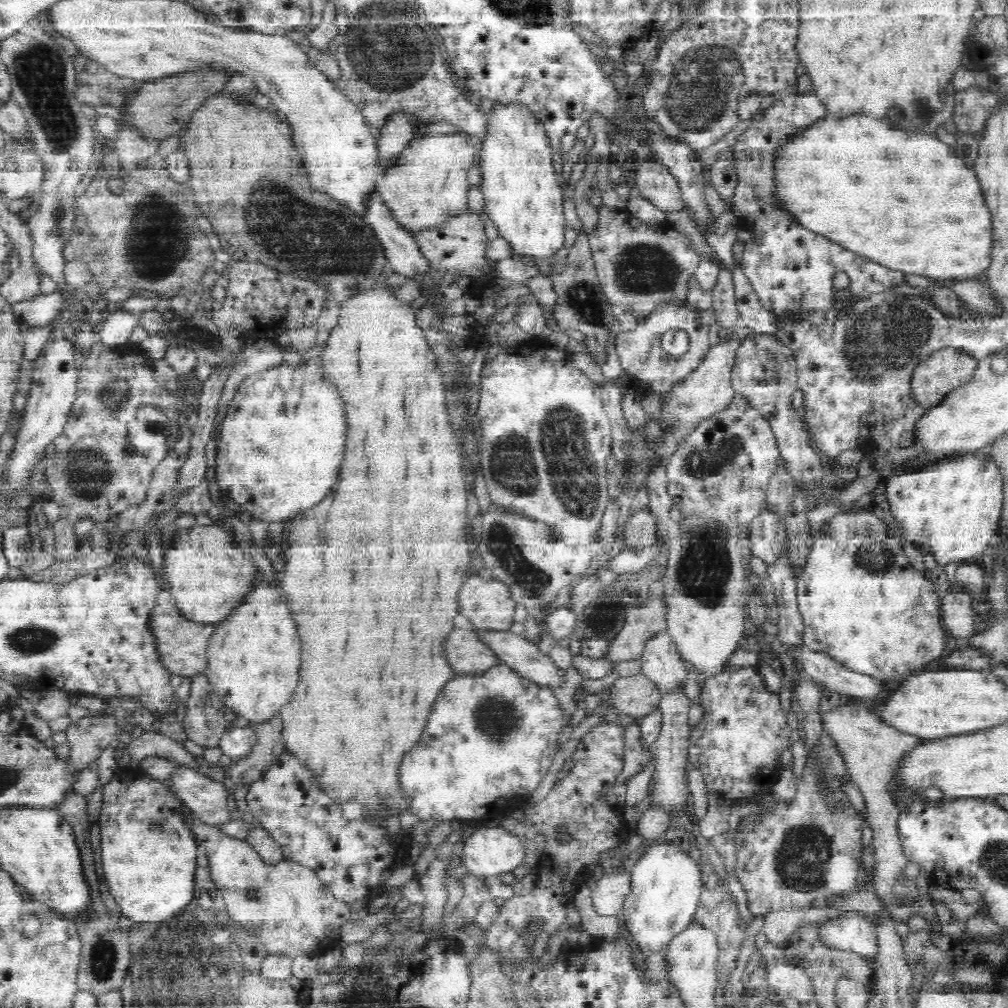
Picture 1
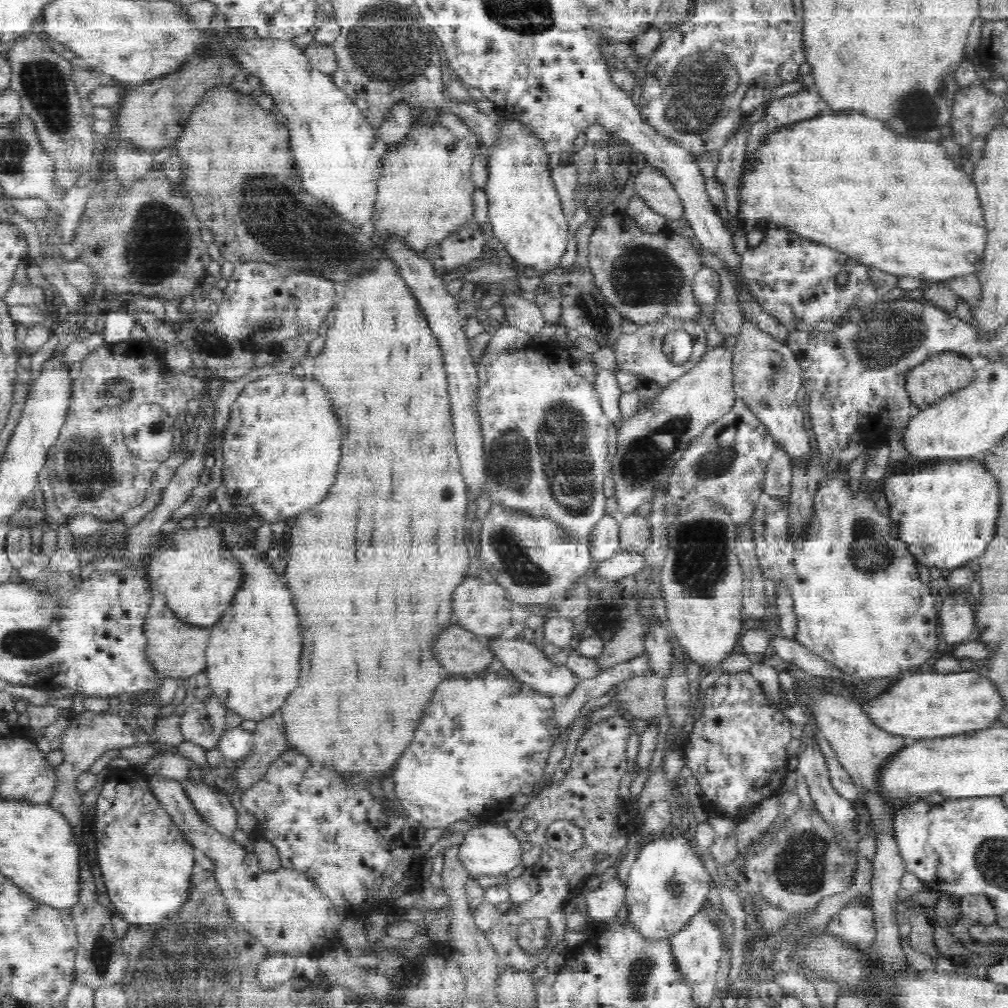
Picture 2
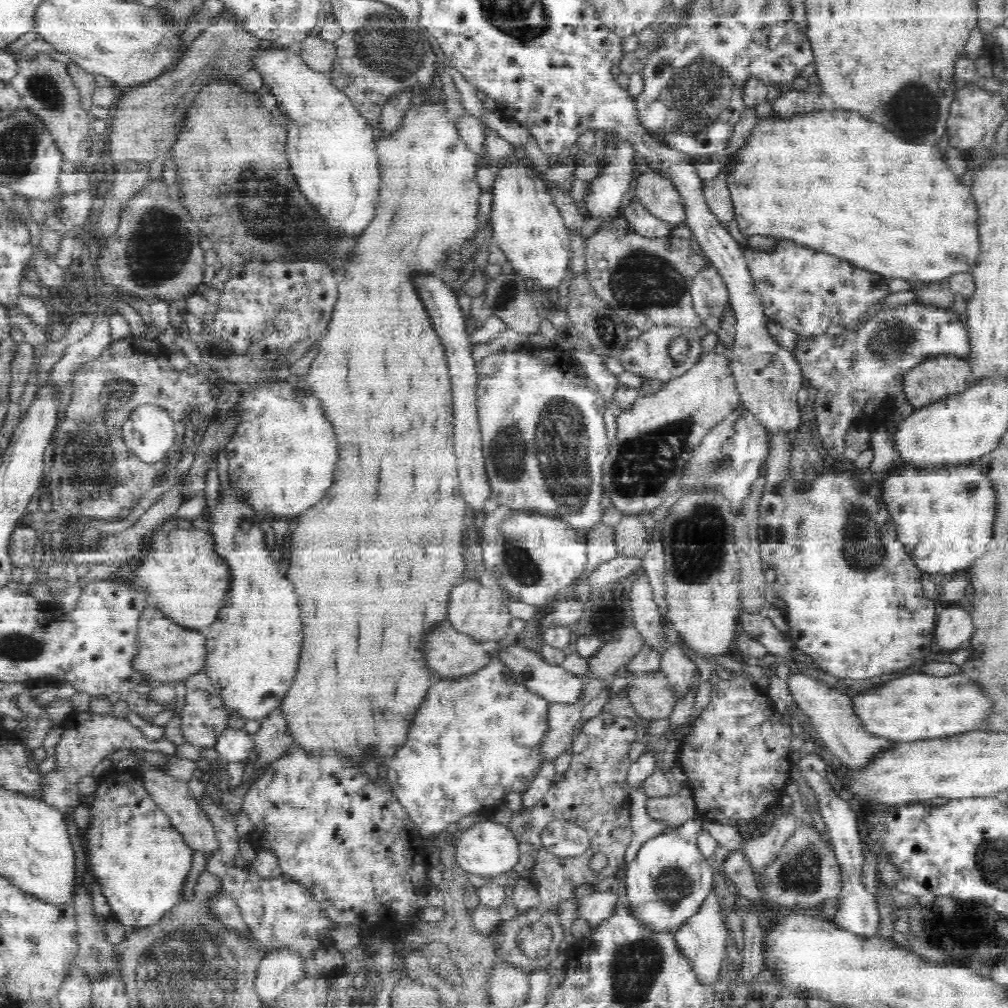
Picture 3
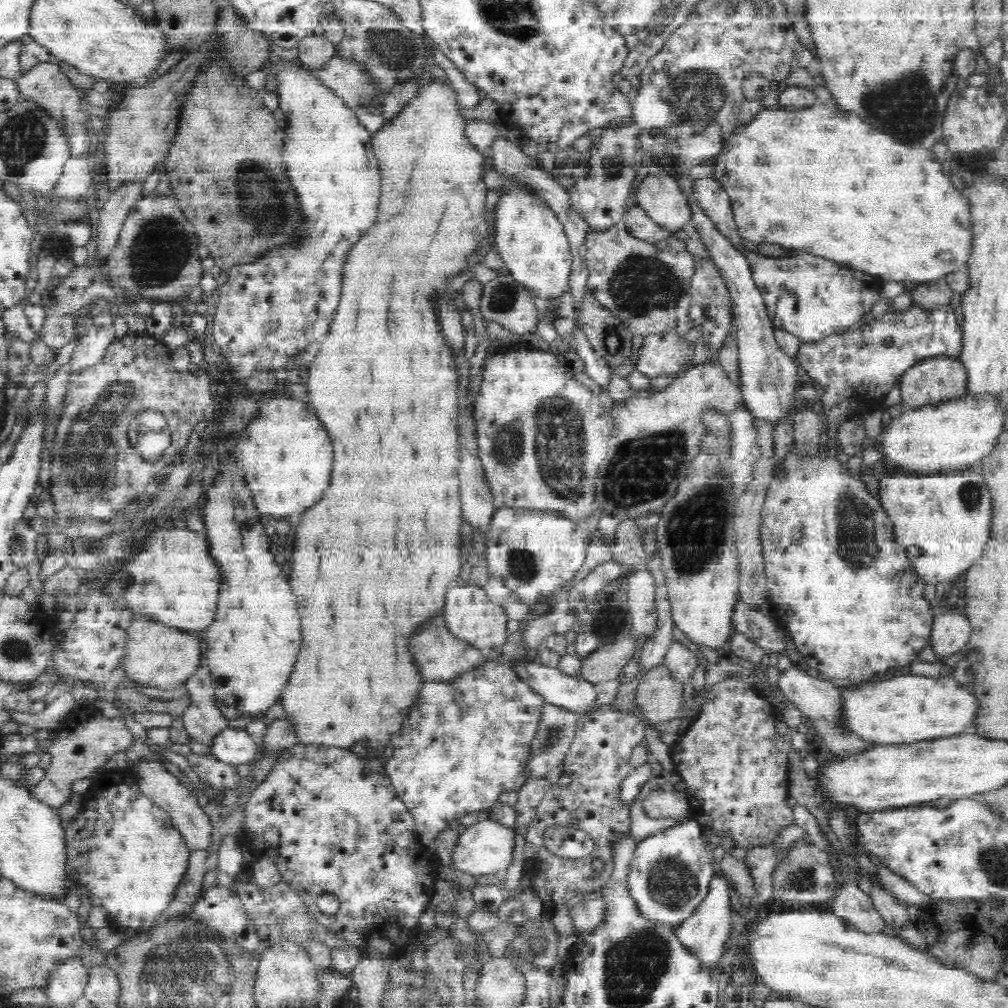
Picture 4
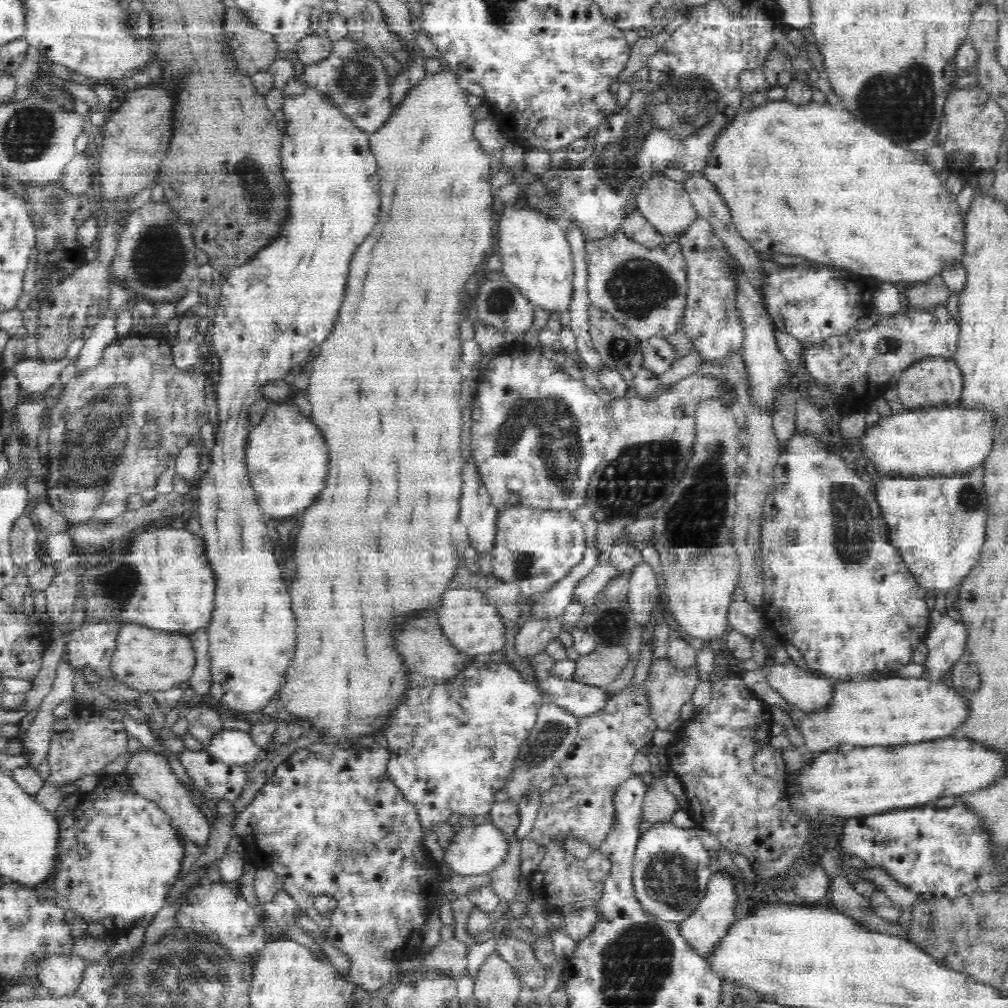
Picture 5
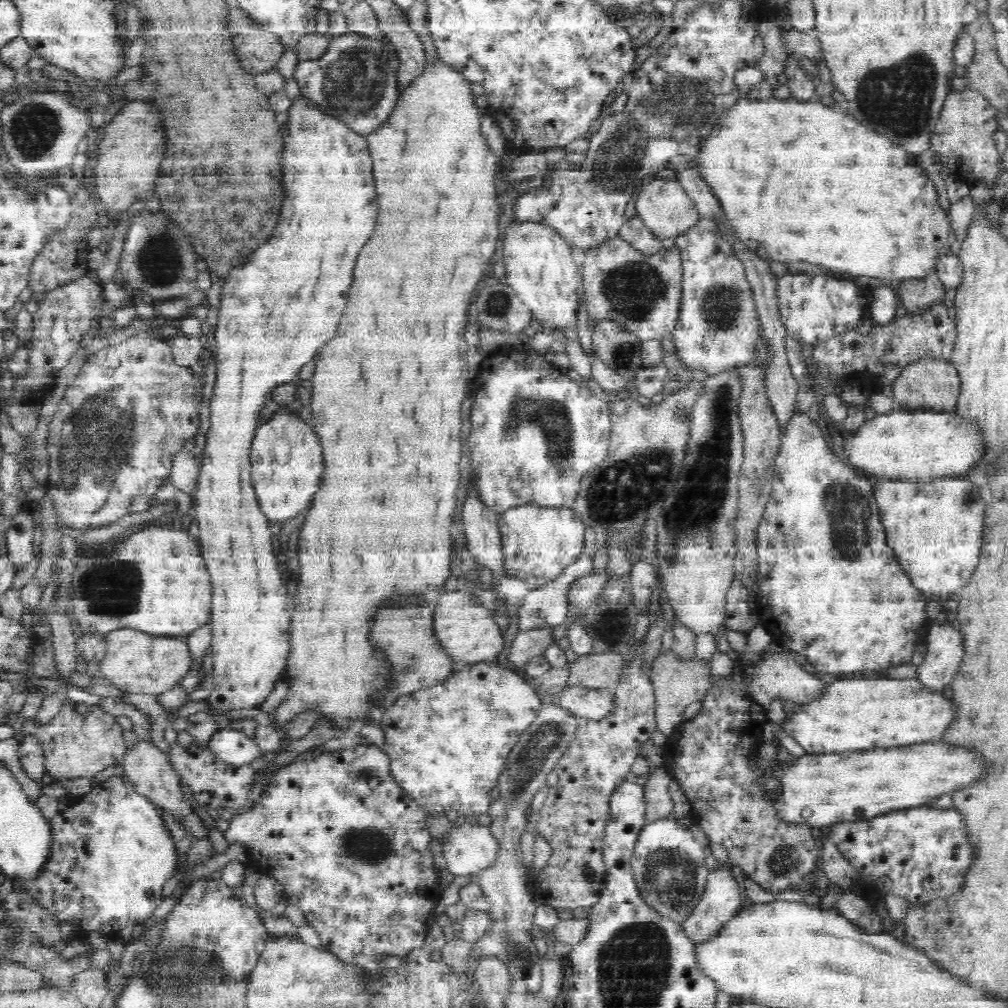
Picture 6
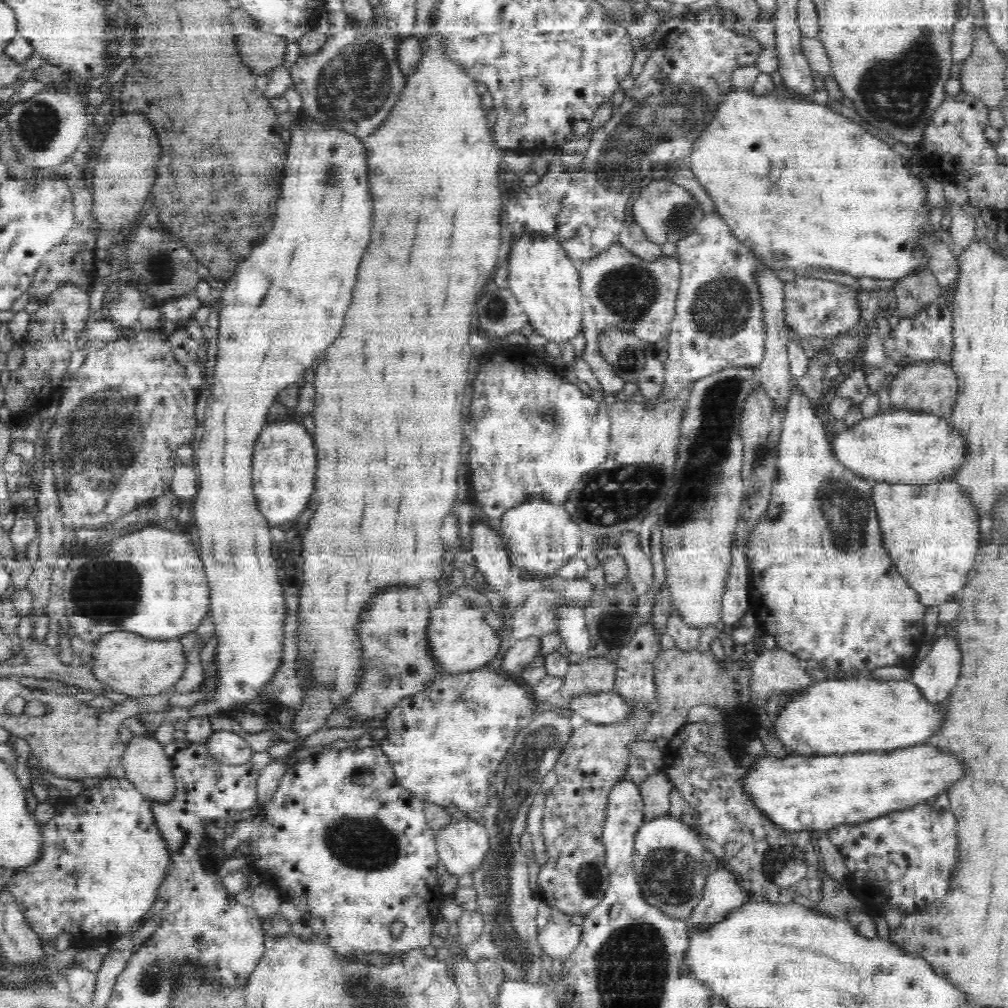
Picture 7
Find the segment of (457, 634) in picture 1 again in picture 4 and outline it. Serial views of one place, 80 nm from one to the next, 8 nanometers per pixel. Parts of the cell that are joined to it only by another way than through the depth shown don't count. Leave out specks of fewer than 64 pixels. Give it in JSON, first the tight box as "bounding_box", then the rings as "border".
{"bounding_box":[410,618,488,681],"border":[[[434,618],[426,628],[422,628],[422,632],[412,640],[410,646],[418,660],[417,664],[421,668],[424,680],[428,681],[449,681],[480,667],[481,664],[488,662],[481,649],[463,638],[458,638],[448,628],[445,618]]]}

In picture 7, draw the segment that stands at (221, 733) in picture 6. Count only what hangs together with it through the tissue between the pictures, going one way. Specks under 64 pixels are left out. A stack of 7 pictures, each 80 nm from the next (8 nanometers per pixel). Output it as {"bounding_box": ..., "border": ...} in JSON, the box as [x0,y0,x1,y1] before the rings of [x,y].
{"bounding_box":[206,730,255,765],"border":[[[232,730],[214,731],[206,745],[218,760],[229,765],[246,764],[255,753],[244,738]]]}

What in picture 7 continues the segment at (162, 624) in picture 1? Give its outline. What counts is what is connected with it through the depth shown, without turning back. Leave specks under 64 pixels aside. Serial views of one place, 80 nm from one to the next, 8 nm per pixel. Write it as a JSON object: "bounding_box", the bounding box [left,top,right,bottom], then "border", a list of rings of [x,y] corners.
{"bounding_box":[91,630,189,698],"border":[[[120,630],[100,637],[98,650],[92,655],[91,669],[98,680],[114,691],[141,698],[173,692],[188,663],[189,658],[186,658],[178,637],[154,639],[137,632]]]}

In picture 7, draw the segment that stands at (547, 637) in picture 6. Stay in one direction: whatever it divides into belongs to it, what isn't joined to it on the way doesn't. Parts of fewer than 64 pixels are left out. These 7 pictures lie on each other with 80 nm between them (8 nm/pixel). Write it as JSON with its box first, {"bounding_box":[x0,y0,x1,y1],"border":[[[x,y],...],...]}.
{"bounding_box":[503,636,542,675],"border":[[[526,636],[526,638],[511,639],[511,644],[506,649],[503,657],[503,670],[514,675],[520,675],[531,661],[542,656],[541,636]]]}

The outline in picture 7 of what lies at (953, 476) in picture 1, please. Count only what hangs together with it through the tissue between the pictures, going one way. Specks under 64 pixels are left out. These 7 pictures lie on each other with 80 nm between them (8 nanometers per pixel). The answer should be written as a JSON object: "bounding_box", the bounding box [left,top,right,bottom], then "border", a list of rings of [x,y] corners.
{"bounding_box":[873,478,981,607],"border":[[[944,478],[930,484],[902,484],[873,482],[874,504],[878,512],[879,526],[884,545],[890,558],[898,566],[898,572],[906,578],[910,587],[918,591],[922,604],[927,607],[943,604],[967,586],[978,562],[980,542],[981,506],[973,499],[968,489],[954,478]]]}

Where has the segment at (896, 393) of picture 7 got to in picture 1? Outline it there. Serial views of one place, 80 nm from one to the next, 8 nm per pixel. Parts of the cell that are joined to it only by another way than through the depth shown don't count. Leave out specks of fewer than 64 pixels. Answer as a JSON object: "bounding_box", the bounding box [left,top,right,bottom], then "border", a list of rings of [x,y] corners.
{"bounding_box":[911,347,978,409],"border":[[[946,347],[933,352],[928,360],[921,362],[913,372],[911,391],[918,404],[931,409],[938,406],[950,392],[968,384],[977,367],[978,358],[963,349]]]}

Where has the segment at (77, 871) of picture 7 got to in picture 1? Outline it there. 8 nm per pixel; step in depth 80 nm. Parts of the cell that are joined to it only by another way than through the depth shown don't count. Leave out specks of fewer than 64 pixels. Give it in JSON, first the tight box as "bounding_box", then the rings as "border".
{"bounding_box":[99,775,201,923],"border":[[[138,775],[132,780],[109,780],[104,785],[104,796],[99,814],[103,874],[109,892],[129,919],[143,923],[158,923],[181,911],[196,894],[198,852],[201,851],[196,835],[199,822],[184,802],[175,796],[165,781],[150,775]]]}

